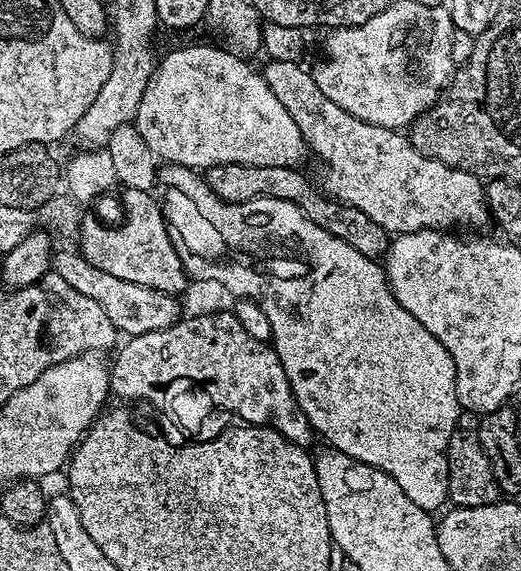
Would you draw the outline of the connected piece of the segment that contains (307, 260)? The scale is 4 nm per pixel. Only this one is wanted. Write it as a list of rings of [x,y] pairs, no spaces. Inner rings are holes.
[[[166,164],[161,169],[160,180],[162,184],[166,183],[166,200],[161,201],[162,215],[165,216],[171,233],[177,237],[176,243],[182,265],[186,267],[187,273],[193,279],[216,279],[222,282],[237,299],[256,302],[260,310],[268,314],[268,322],[272,322],[270,335],[272,347],[284,366],[284,374],[288,374],[292,394],[300,410],[304,410],[315,433],[321,439],[323,436],[327,440],[325,443],[331,449],[390,475],[400,484],[400,488],[404,490],[408,498],[411,498],[412,502],[415,502],[416,506],[420,506],[421,509],[436,512],[442,504],[445,505],[449,501],[447,446],[450,445],[452,434],[459,427],[462,412],[459,396],[456,394],[455,362],[439,339],[425,330],[424,326],[416,321],[412,314],[409,314],[408,310],[400,306],[400,302],[396,302],[390,283],[386,281],[385,267],[377,259],[370,259],[360,254],[348,242],[334,237],[328,230],[314,225],[292,201],[264,196],[252,198],[250,201],[230,203],[218,197],[195,169],[185,168],[179,164]]]

